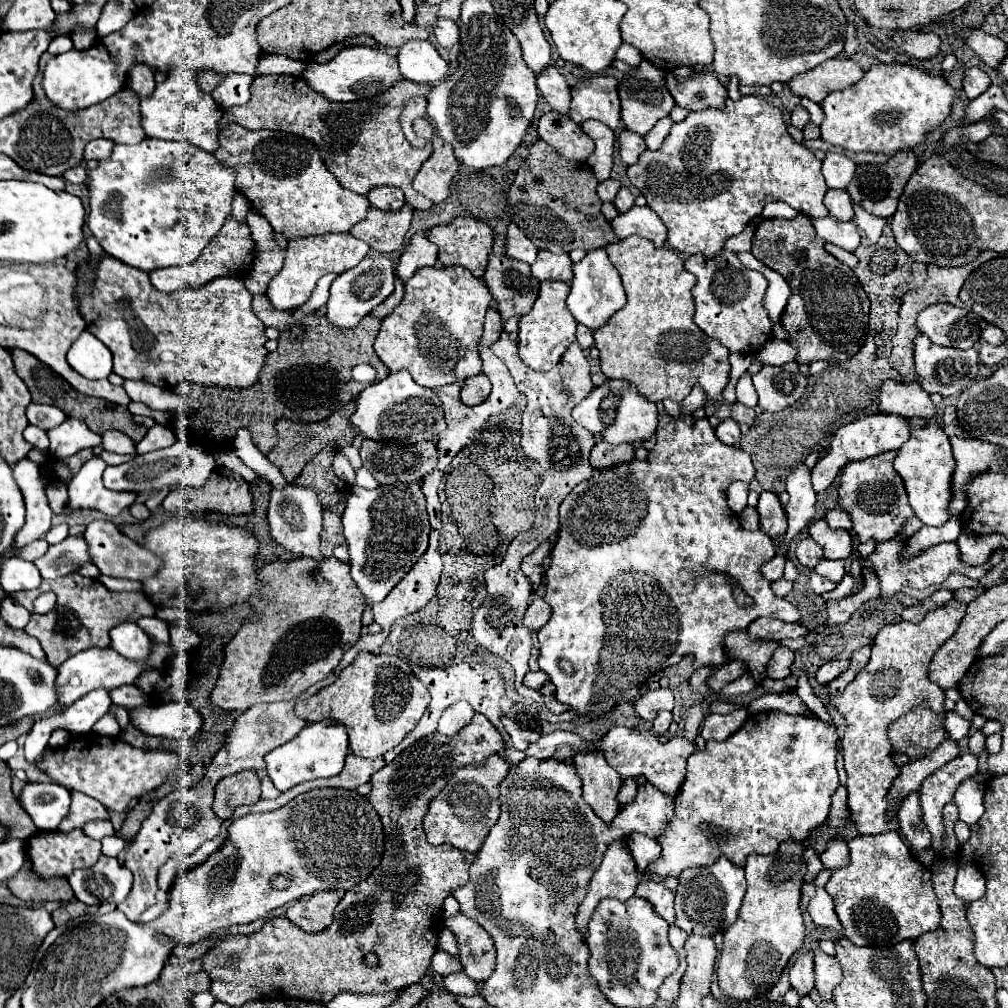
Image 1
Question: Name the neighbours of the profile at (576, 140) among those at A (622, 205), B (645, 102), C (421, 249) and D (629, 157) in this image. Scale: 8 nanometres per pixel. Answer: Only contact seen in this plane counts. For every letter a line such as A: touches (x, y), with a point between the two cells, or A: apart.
A: apart
B: apart
C: apart
D: apart

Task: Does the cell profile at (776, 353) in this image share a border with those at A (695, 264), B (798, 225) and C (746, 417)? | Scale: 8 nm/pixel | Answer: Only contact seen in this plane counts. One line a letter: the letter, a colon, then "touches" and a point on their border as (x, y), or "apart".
A: touches (763, 345)
B: touches (795, 348)
C: apart

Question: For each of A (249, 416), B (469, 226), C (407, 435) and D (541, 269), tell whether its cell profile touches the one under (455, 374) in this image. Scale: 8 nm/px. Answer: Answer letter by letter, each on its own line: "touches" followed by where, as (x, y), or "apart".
A: touches (375, 351)
B: touches (461, 267)
C: touches (413, 378)
D: apart

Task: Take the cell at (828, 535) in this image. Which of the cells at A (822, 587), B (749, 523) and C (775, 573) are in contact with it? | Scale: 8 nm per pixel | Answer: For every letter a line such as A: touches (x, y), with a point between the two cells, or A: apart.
A: apart
B: apart
C: apart

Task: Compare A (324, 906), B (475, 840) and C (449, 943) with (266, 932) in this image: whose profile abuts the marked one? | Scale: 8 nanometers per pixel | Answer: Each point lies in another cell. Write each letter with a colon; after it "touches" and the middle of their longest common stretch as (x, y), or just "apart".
A: touches (320, 930)
B: touches (435, 797)
C: touches (438, 936)

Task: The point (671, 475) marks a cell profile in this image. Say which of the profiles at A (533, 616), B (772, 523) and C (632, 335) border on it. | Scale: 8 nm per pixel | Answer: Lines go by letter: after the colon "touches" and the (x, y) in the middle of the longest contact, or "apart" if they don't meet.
A: touches (549, 615)
B: touches (786, 524)
C: touches (683, 400)

